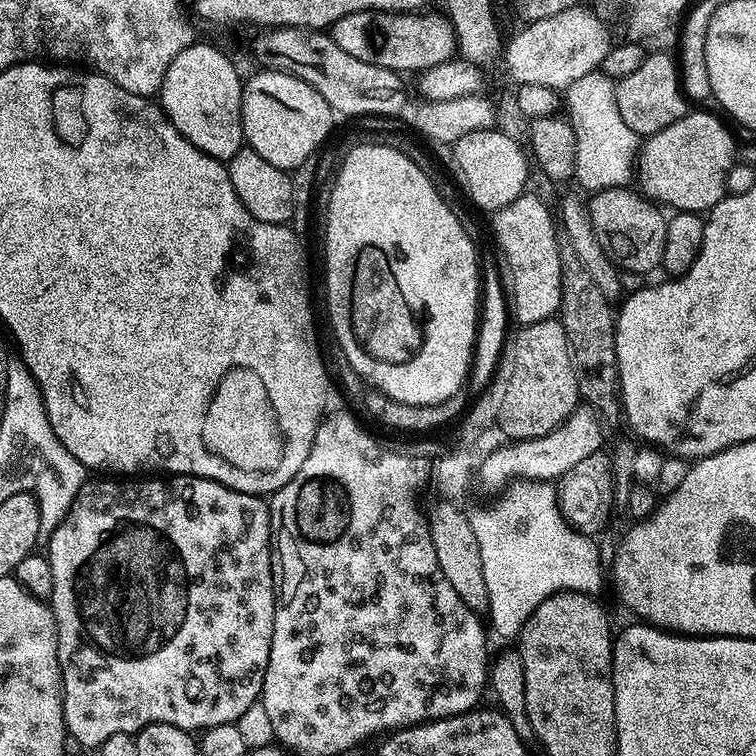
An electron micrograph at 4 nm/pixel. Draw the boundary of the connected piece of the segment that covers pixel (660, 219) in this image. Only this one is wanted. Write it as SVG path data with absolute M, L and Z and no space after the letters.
M631 187L607 188L595 193L587 201L588 217L600 245L608 252L617 268L628 274L648 274L651 268L659 269L664 259L666 242L665 213L647 196Z

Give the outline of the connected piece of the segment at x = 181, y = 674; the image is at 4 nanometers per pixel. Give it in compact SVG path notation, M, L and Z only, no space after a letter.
M169 475L167 478L88 478L78 490L66 518L52 531L50 542L46 545L46 555L50 562L50 570L54 570L54 590L50 597L52 617L56 620L56 633L58 634L58 662L60 663L60 677L64 683L64 727L67 735L72 736L84 748L99 749L110 734L122 734L123 732L137 733L146 726L166 722L170 726L178 726L189 730L203 730L222 726L223 724L235 724L236 720L250 706L261 699L266 678L266 666L270 662L270 642L274 634L274 610L276 609L276 585L274 583L274 557L272 554L272 513L269 505L264 504L259 495L250 492L239 492L233 488L222 486L213 480L207 480L201 476Z

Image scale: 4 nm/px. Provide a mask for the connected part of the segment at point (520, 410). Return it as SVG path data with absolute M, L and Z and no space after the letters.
M556 318L517 327L510 340L510 351L515 354L516 361L514 371L506 377L506 398L502 398L499 431L504 431L508 435L507 439L512 442L542 438L557 428L582 400L575 378L575 367L572 365L571 350L568 348L566 330Z

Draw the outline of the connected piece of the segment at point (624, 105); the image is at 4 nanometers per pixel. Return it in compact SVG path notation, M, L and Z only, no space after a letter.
M664 52L645 55L642 66L634 70L634 74L626 74L626 78L615 81L618 114L626 121L626 126L634 130L636 135L647 138L658 134L658 130L666 130L670 122L678 122L678 118L688 115L689 101L680 86L680 73L675 59L672 60Z

